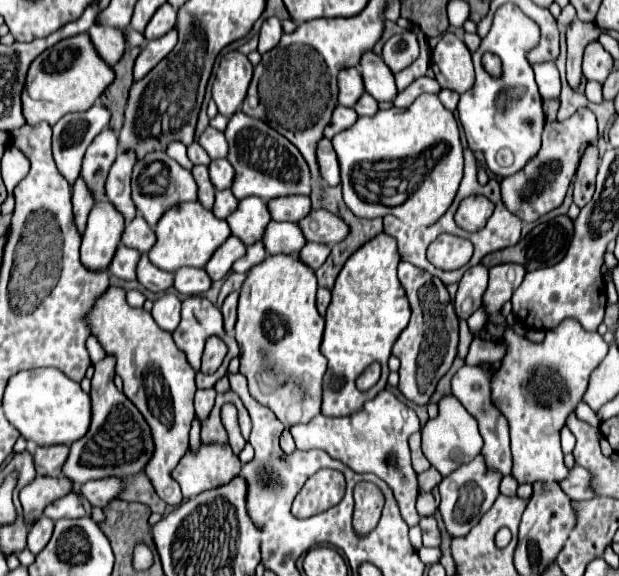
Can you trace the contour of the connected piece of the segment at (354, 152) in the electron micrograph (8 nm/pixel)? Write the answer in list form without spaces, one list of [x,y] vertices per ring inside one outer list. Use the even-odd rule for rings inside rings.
[[[435,94],[419,96],[407,110],[393,106],[389,110],[379,110],[373,116],[359,116],[353,126],[335,134],[331,142],[337,160],[341,162],[343,200],[359,218],[383,218],[393,214],[411,228],[427,228],[427,224],[435,224],[435,220],[439,220],[439,216],[443,216],[443,212],[451,206],[463,178],[463,146],[459,140],[459,126]],[[399,192],[407,194],[405,202],[389,206],[387,200]]]

